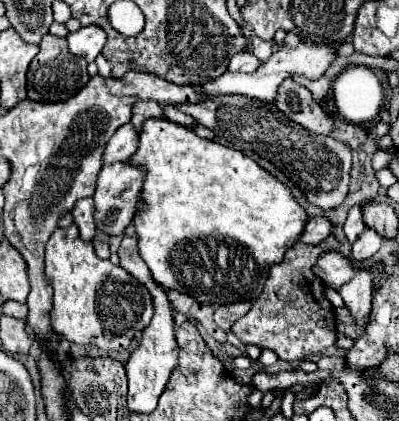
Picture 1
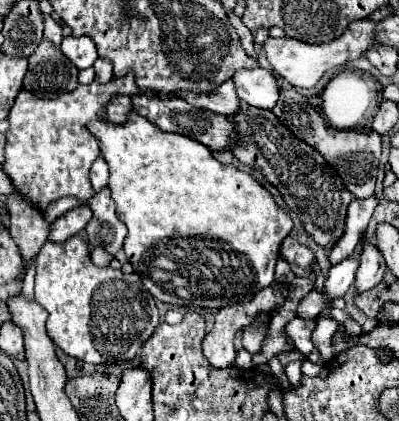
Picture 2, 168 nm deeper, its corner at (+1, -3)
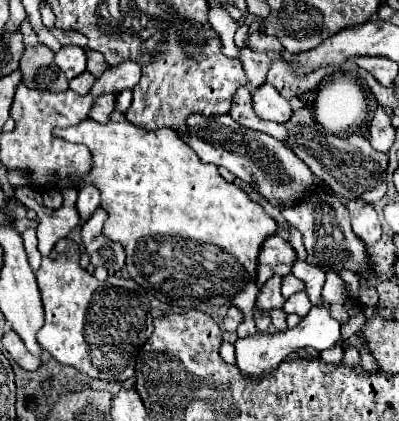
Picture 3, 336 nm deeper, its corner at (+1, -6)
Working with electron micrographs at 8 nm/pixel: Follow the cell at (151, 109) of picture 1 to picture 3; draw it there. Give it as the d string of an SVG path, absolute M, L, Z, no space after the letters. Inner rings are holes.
M103 94L95 100L95 106L91 108L89 118L93 118L99 124L107 124L113 110L115 110L115 94Z

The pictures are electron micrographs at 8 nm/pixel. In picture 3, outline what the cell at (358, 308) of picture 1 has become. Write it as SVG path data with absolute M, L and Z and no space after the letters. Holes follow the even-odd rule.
M351 200L347 202L347 208L351 214L351 226L357 238L361 238L365 246L373 246L381 238L381 224L373 206L361 200Z

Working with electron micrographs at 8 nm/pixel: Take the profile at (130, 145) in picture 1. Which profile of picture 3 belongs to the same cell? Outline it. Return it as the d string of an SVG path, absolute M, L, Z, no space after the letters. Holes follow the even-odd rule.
M85 184L85 186L79 190L77 210L79 210L83 222L93 214L93 210L99 206L99 202L101 202L101 194L99 194L99 188L97 188L97 186Z

